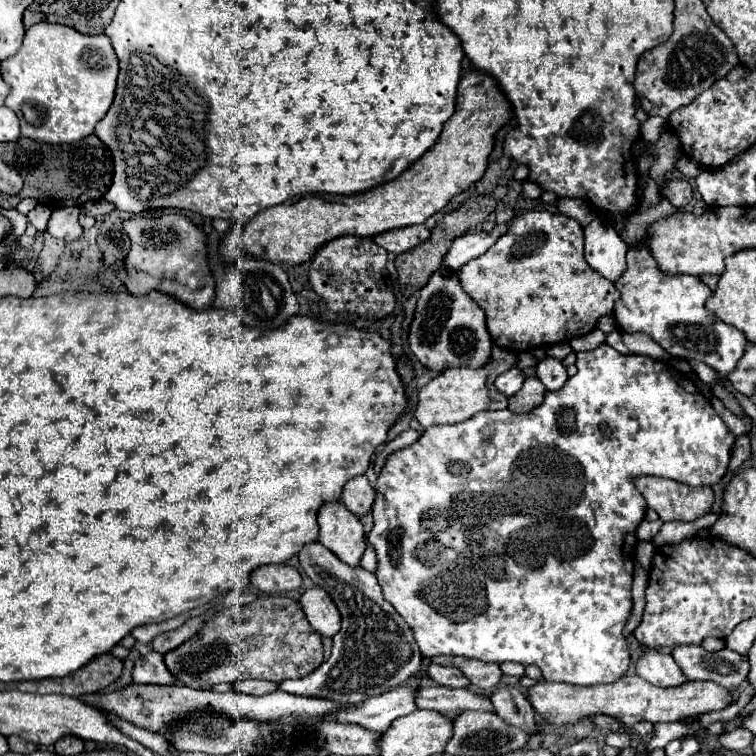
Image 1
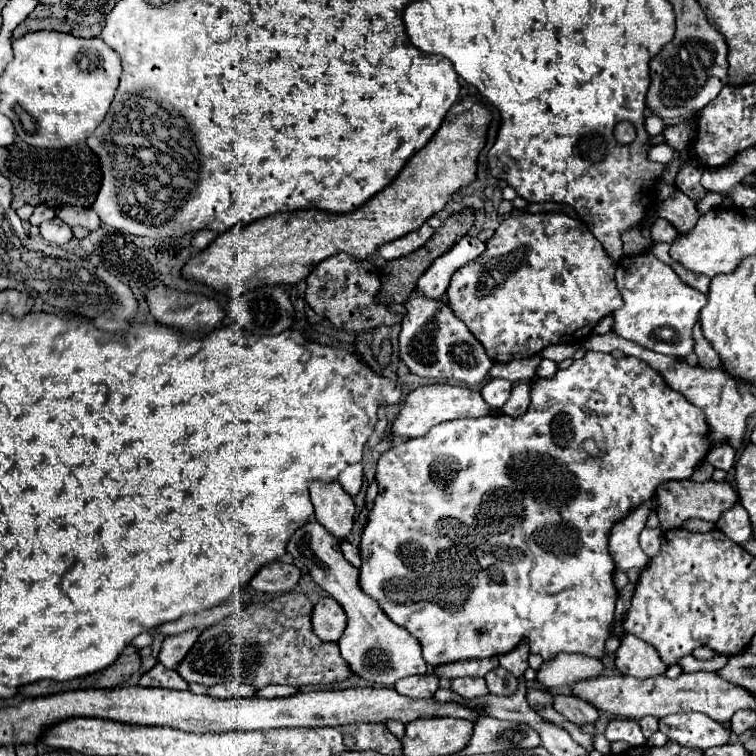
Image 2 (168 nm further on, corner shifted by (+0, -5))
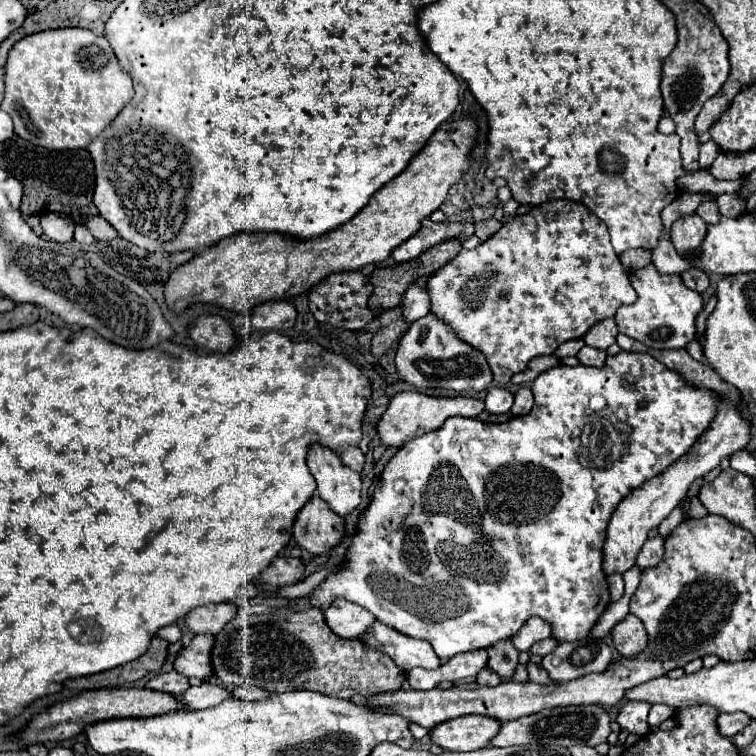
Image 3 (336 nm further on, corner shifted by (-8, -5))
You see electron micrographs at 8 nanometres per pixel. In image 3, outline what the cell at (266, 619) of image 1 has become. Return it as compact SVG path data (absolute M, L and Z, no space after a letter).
M267 605L243 607L217 633L211 659L219 681L231 687L257 685L271 693L309 689L357 701L369 695L399 691L407 679L407 673L383 651L365 647L359 639L335 635L319 609L291 611L289 607L271 609Z

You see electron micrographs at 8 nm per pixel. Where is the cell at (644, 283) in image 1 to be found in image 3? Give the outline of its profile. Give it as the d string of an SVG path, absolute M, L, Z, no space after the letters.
M647 265L629 275L633 279L633 289L639 299L633 305L623 305L615 313L617 329L623 335L629 335L647 347L653 349L683 349L689 341L695 339L695 319L703 309L703 299L697 291L683 285L679 275L663 275L655 265Z

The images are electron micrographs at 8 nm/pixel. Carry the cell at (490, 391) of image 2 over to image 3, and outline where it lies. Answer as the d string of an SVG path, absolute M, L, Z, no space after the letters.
M489 387L487 389L487 397L485 397L485 409L489 413L495 413L495 415L501 415L501 413L507 413L513 405L513 395L503 389L503 387Z

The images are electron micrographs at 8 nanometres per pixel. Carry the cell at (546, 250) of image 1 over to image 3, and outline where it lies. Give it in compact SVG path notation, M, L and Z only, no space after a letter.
M555 199L549 203L541 203L541 205L533 207L529 213L517 215L511 221L503 223L503 227L493 237L489 237L485 243L481 243L479 247L461 249L459 255L451 263L447 263L443 269L439 269L435 275L431 275L427 279L427 295L431 301L431 315L441 317L441 321L445 325L449 325L457 337L461 337L461 341L469 343L471 347L475 347L477 351L481 351L485 355L485 359L491 367L491 373L493 373L493 381L497 385L507 385L509 379L515 373L523 371L533 357L553 355L561 343L571 341L571 339L581 339L597 321L613 317L621 305L631 305L637 301L637 293L633 291L633 287L629 283L629 273L623 269L617 253L611 247L611 239L609 239L609 231L605 227L605 223L601 223L601 219L597 219L597 215L593 215L583 203L569 201L569 199Z

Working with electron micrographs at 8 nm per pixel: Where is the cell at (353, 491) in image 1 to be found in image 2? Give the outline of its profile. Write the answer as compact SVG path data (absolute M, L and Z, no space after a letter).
M357 463L357 465L349 465L337 479L337 483L343 487L343 491L351 497L355 497L361 487L363 487L363 465Z

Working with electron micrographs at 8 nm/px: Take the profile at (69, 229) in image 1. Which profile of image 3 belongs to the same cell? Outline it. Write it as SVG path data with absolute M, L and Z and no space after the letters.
M43 213L41 215L41 227L43 227L43 235L47 239L51 239L51 241L57 241L57 243L73 241L75 221L69 215Z

